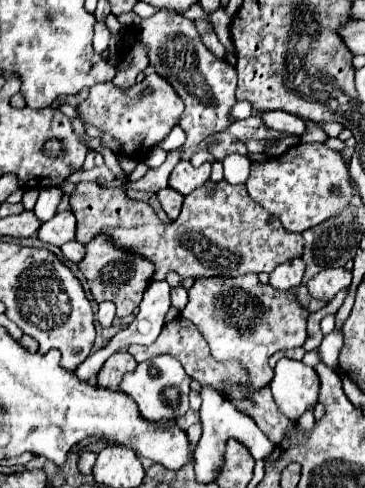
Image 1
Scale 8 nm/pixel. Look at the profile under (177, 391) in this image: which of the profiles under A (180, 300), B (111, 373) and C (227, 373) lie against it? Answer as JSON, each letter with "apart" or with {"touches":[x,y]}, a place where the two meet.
{"A":"apart","B":{"touches":[124,374]},"C":{"touches":[171,356]}}

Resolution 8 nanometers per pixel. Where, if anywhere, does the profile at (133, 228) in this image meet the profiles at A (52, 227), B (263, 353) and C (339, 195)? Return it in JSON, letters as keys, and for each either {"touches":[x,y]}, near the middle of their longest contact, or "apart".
{"A":{"touches":[75,223]},"B":{"touches":[227,277]},"C":{"touches":[269,212]}}

